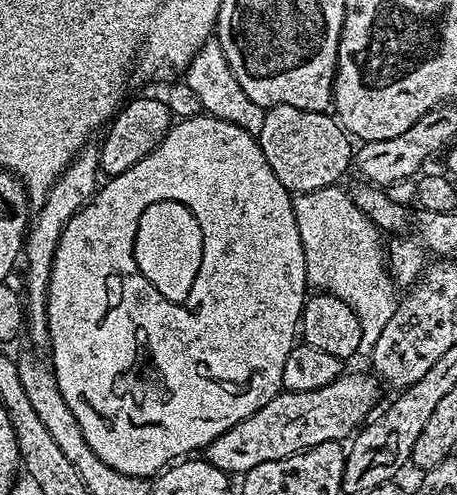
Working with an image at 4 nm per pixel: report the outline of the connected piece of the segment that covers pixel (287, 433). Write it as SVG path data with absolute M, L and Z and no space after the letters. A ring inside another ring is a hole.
M360 371L353 375L345 373L330 385L322 385L322 389L281 390L280 394L262 405L258 413L246 417L246 421L238 421L238 425L226 429L222 437L205 447L203 458L222 472L243 473L254 469L254 465L262 465L262 461L278 461L300 451L309 451L314 445L322 445L326 441L339 443L347 440L377 410L375 407L382 384L375 374L367 374L363 375Z

